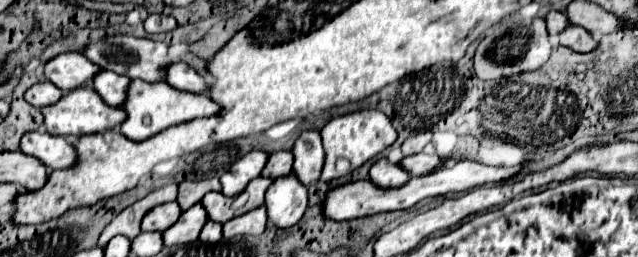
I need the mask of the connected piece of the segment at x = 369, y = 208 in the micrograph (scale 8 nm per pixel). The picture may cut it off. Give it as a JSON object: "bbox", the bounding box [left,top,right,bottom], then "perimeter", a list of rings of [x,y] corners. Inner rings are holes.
{"bbox":[324,161,520,221],"perimeter":[[[460,161],[460,163],[454,163],[454,165],[444,165],[444,167],[436,169],[434,173],[428,173],[428,175],[422,175],[422,177],[412,177],[402,187],[382,189],[382,187],[376,187],[372,181],[356,181],[356,183],[348,183],[348,185],[340,185],[340,187],[332,189],[326,195],[324,213],[326,213],[326,217],[330,217],[334,221],[350,221],[350,219],[358,219],[358,217],[384,213],[384,211],[410,209],[410,207],[414,207],[416,203],[420,203],[422,199],[428,199],[428,197],[438,197],[438,195],[446,195],[446,193],[474,189],[474,187],[480,187],[480,185],[506,181],[506,179],[514,177],[518,171],[520,171],[520,165],[516,165],[516,167],[488,167],[488,165],[482,165],[482,163],[476,163],[476,161]]]}

